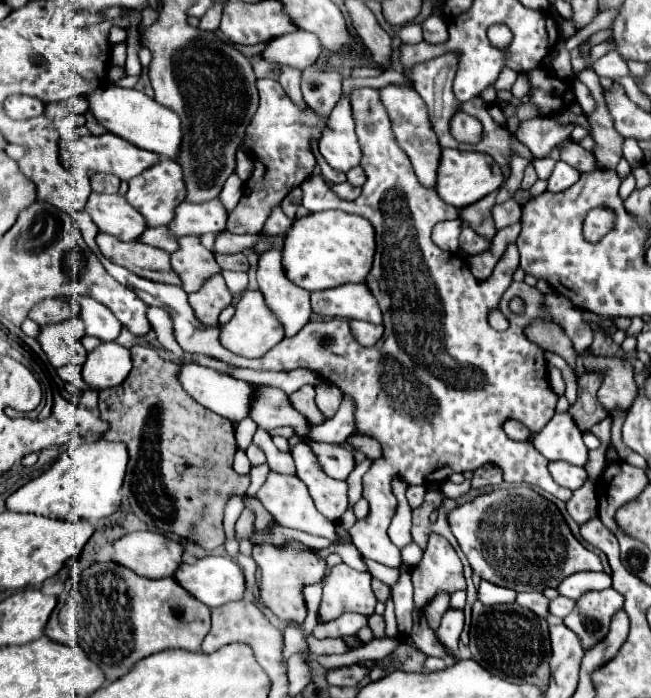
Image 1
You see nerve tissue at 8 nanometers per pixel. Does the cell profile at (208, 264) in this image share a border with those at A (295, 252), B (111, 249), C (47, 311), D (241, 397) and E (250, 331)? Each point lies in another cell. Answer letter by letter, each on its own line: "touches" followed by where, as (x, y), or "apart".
A: apart
B: touches (175, 270)
C: apart
D: apart
E: apart

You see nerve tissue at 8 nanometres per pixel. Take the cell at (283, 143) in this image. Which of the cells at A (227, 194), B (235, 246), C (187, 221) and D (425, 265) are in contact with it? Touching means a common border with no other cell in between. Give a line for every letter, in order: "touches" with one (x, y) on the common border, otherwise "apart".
A: touches (239, 198)
B: touches (241, 234)
C: touches (226, 221)
D: touches (304, 179)

